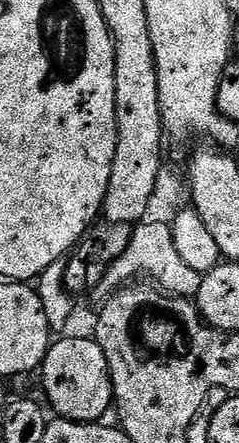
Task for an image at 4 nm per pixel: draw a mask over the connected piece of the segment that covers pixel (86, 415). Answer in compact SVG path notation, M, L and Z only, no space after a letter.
M63 336L52 343L41 365L43 392L47 395L50 411L64 420L75 420L79 424L93 424L113 408L115 387L111 381L109 362L105 350L101 350L96 339L69 338Z

